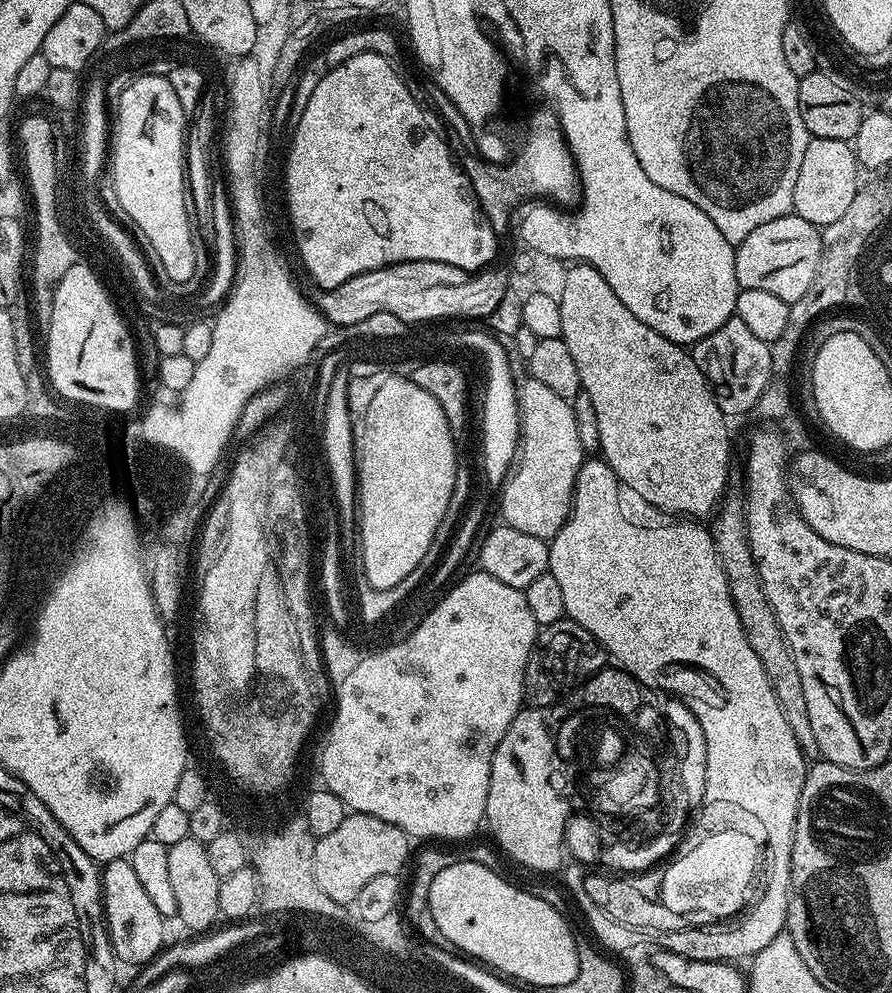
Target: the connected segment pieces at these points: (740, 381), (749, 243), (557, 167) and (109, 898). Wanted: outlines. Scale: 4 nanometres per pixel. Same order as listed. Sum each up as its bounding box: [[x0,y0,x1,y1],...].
[[690,314,772,418],[735,214,822,305],[466,107,583,224],[102,859,166,966]]

